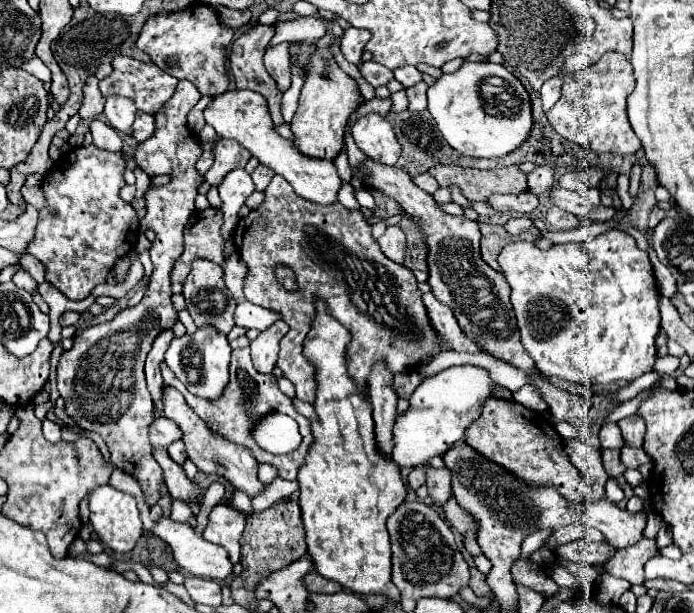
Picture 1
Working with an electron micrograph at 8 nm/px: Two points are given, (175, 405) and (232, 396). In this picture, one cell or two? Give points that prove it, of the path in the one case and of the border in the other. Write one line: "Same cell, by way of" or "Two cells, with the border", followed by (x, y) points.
Two cells, with the border (165, 386), (173, 387), (179, 393), (182, 393), (187, 405), (194, 410), (194, 413), (202, 421), (206, 422), (210, 431), (226, 438)

